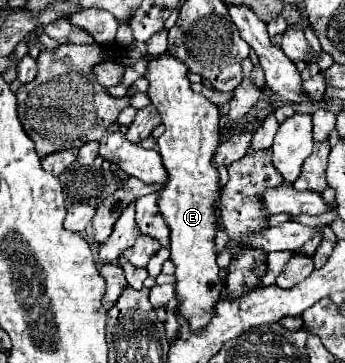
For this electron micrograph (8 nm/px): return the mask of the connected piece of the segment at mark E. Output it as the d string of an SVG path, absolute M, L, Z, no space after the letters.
M163 53L159 57L149 57L149 71L143 75L149 81L149 97L151 103L155 105L155 109L161 113L163 125L165 125L165 133L157 139L157 147L159 147L159 155L165 163L165 171L169 171L169 183L165 183L165 187L159 191L159 209L171 229L171 259L177 267L175 277L175 291L177 291L177 299L179 299L179 313L183 317L189 319L189 327L193 331L203 329L211 315L213 315L213 307L219 301L219 291L223 289L223 281L219 279L219 267L215 263L215 233L217 233L217 217L213 215L213 205L219 201L219 171L213 167L213 155L219 147L219 109L201 93L195 93L191 89L191 83L187 79L189 69L185 67L185 63L181 63L179 59L171 57L169 53Z

